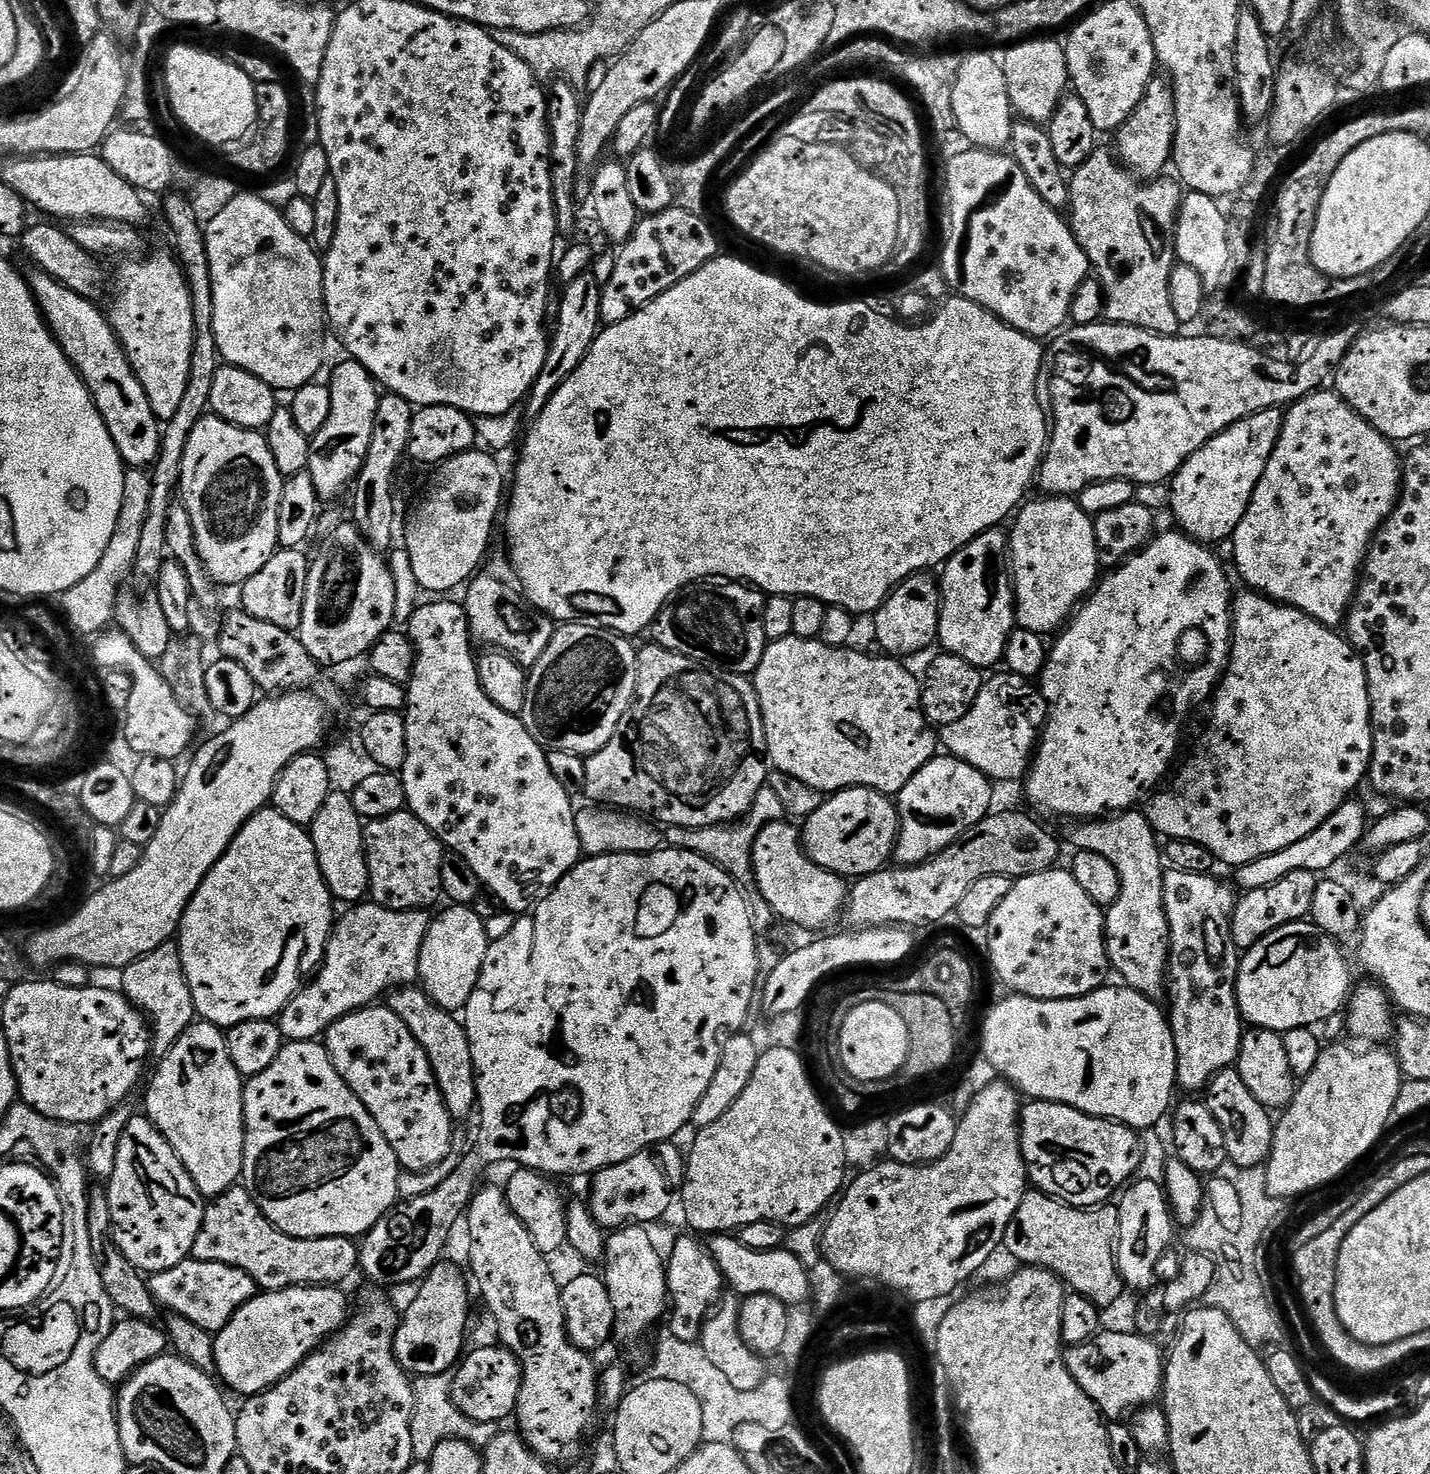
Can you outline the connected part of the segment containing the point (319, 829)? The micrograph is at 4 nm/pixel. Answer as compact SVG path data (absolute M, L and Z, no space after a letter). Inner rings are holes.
M333 790L328 793L318 818L310 826L310 835L322 870L322 878L332 891L333 901L344 903L344 906L355 906L369 895L368 859L364 853L365 821L354 810L354 802L347 791Z

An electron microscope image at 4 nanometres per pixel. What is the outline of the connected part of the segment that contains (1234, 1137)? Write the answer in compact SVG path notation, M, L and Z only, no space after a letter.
M1235 1067L1218 1073L1208 1085L1206 1095L1210 1114L1214 1114L1218 1126L1222 1126L1222 1138L1226 1138L1229 1161L1244 1168L1261 1167L1272 1152L1274 1120L1273 1117L1268 1117L1271 1116L1269 1109L1262 1107L1258 1098L1246 1090L1246 1082L1242 1082Z

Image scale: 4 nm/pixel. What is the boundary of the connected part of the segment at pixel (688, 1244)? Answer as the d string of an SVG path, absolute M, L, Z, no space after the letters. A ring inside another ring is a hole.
M687 1235L678 1237L672 1244L672 1253L667 1253L666 1256L664 1273L668 1283L670 1301L666 1328L672 1332L675 1338L680 1338L688 1343L697 1343L700 1339L700 1332L704 1328L704 1322L717 1307L716 1299L719 1298L720 1291L725 1291L726 1285L720 1267L714 1262L711 1252L703 1243L699 1244L696 1241L699 1239L695 1235Z

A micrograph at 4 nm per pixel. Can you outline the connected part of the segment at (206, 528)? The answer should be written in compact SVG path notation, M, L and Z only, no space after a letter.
M205 414L190 432L182 456L178 492L184 495L182 502L186 510L190 510L190 522L194 522L198 554L217 585L244 585L280 548L278 502L282 502L285 479L274 462L274 454L270 454L268 438L263 431L251 432L226 422L221 416Z

